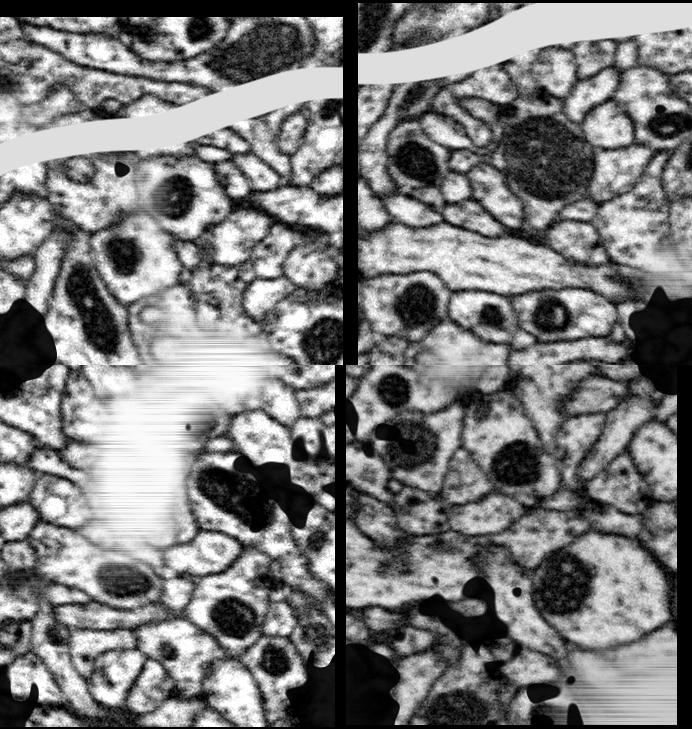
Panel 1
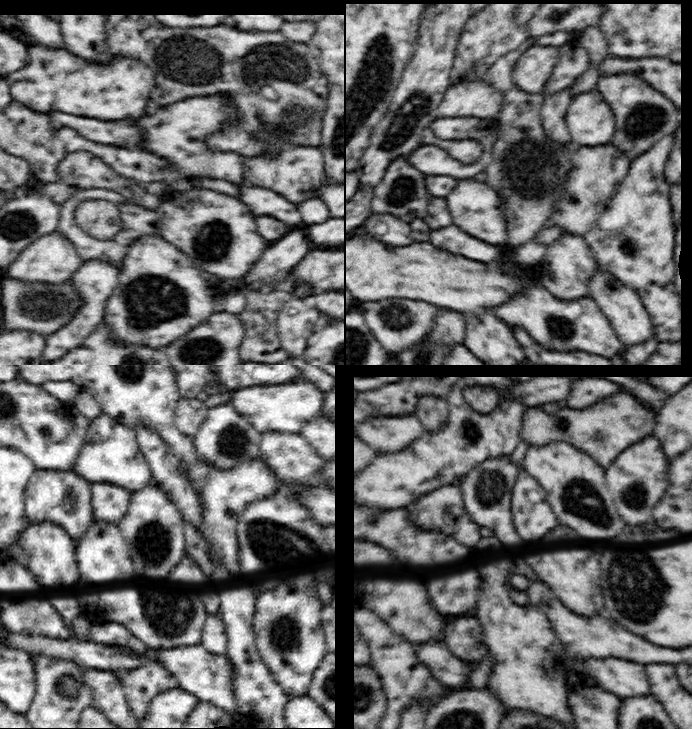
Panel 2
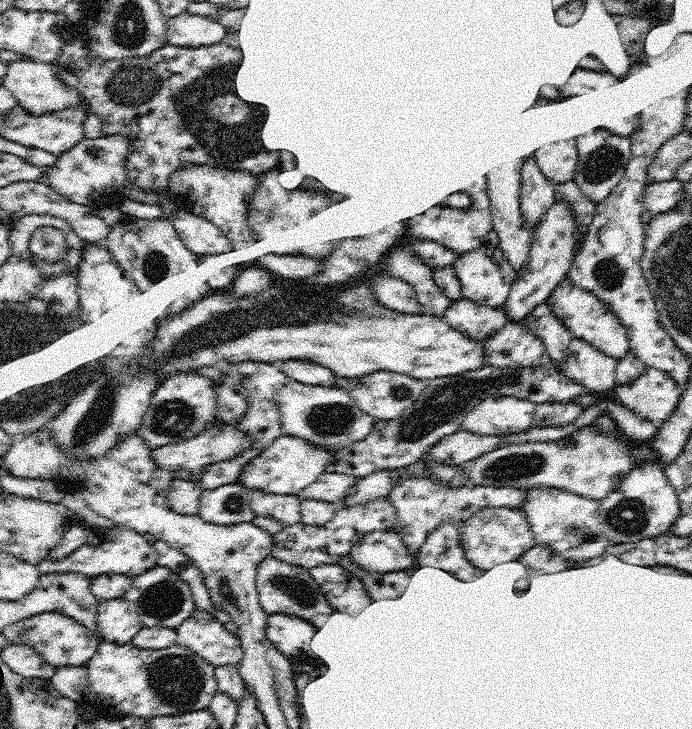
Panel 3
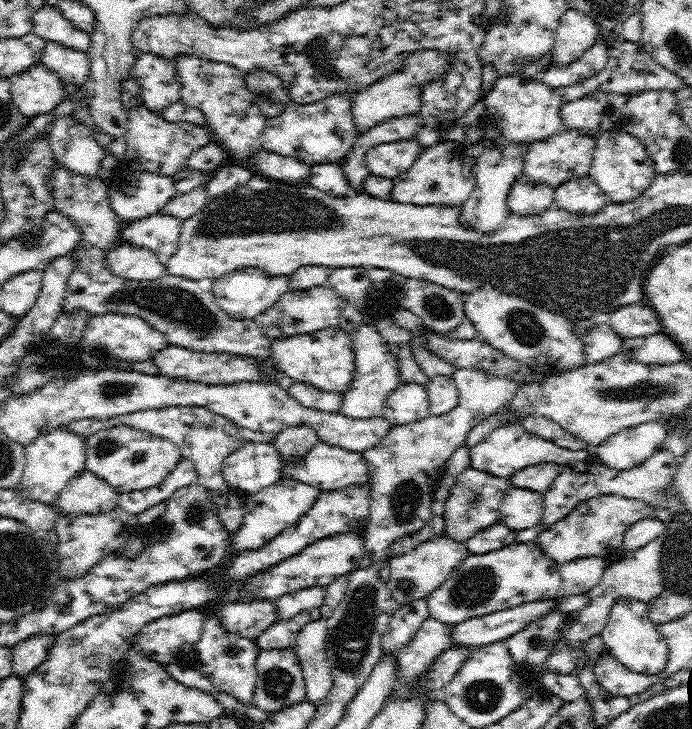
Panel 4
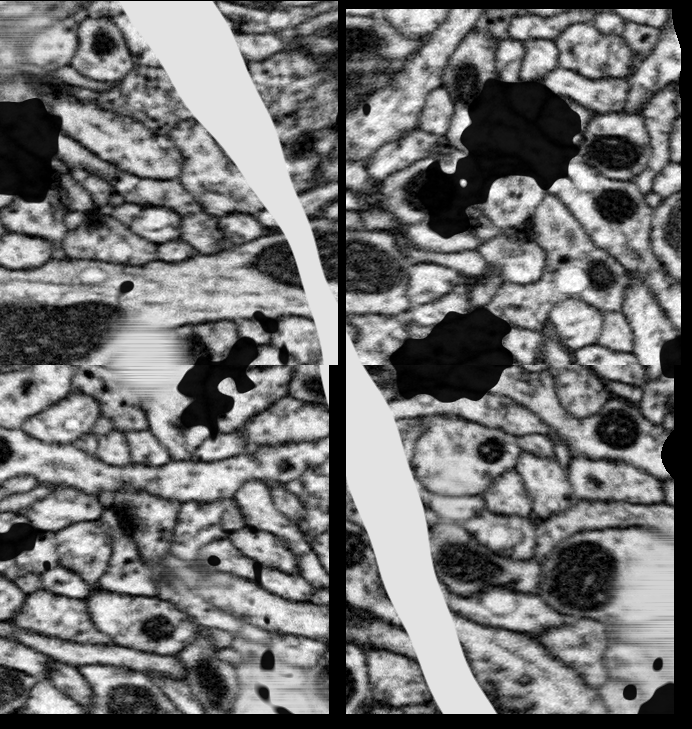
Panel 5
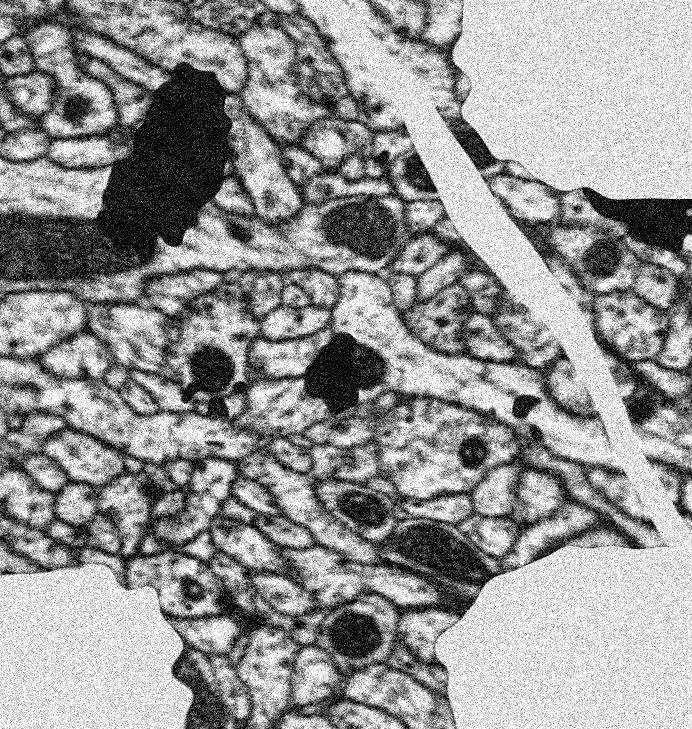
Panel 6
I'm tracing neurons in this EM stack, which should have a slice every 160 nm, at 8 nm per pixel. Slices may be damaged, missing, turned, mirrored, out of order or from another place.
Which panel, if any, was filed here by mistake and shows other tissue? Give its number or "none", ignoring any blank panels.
none

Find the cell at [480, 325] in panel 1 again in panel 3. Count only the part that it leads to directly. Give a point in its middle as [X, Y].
[494, 416]

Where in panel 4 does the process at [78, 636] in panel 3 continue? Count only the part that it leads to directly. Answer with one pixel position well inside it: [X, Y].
[595, 528]

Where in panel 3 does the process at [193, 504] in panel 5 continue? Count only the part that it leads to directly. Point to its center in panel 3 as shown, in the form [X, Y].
[304, 545]

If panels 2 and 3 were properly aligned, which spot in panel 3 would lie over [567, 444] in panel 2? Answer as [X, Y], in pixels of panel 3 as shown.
[550, 473]

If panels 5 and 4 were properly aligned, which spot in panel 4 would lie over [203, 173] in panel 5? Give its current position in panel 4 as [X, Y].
[341, 114]

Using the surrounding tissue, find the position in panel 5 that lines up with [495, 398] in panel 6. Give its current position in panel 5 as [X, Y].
[512, 400]

